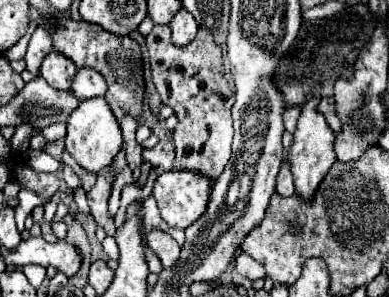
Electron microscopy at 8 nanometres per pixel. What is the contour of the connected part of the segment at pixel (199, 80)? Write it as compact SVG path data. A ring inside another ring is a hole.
M154 25L152 33L146 37L146 47L150 53L150 71L156 91L162 95L162 103L170 105L178 117L178 125L172 133L176 143L176 167L198 169L210 179L218 179L230 159L234 135L230 113L234 105L234 91L224 79L222 47L214 41L206 27L198 29L192 43L174 47L166 25Z

